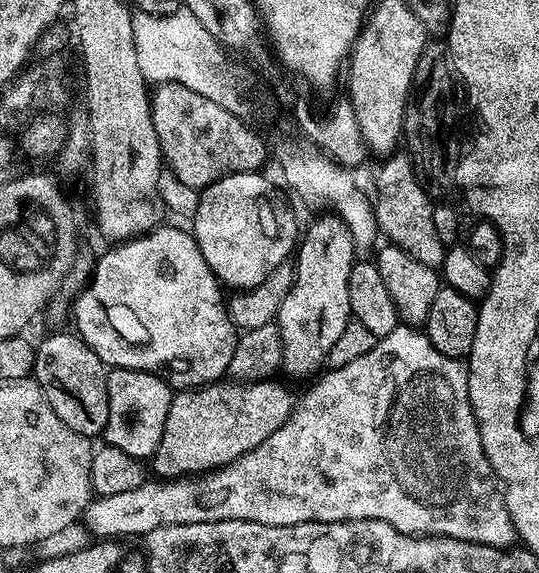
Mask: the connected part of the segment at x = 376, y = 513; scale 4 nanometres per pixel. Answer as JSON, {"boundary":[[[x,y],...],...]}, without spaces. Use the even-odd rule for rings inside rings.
{"boundary":[[[399,323],[396,330],[392,330],[392,334],[379,338],[376,346],[372,346],[372,350],[368,350],[368,354],[360,354],[360,358],[356,358],[356,362],[348,362],[348,366],[343,368],[330,368],[327,376],[319,375],[318,382],[311,388],[307,394],[303,404],[294,410],[293,416],[284,422],[282,426],[266,441],[261,442],[250,453],[244,454],[238,460],[231,464],[223,466],[223,468],[211,471],[210,473],[201,475],[199,478],[184,478],[181,480],[166,480],[163,482],[147,482],[142,484],[136,490],[127,490],[125,494],[112,494],[111,496],[99,496],[91,499],[90,505],[85,508],[80,517],[81,523],[86,523],[86,528],[91,532],[94,538],[122,538],[118,536],[138,536],[138,538],[146,537],[152,530],[156,530],[160,526],[176,526],[177,524],[191,524],[192,522],[224,522],[225,520],[251,520],[252,522],[260,522],[264,526],[296,526],[306,522],[344,522],[345,520],[379,520],[380,522],[388,522],[388,526],[392,526],[396,530],[400,530],[408,536],[447,536],[448,538],[460,539],[464,542],[474,542],[483,544],[492,548],[500,548],[510,550],[515,547],[518,540],[518,532],[514,528],[512,522],[512,514],[508,514],[508,506],[506,505],[506,494],[502,490],[498,475],[492,470],[492,462],[488,462],[488,454],[484,452],[484,442],[480,438],[480,430],[478,429],[478,419],[474,417],[472,410],[472,402],[468,394],[468,368],[462,360],[453,360],[444,354],[440,354],[436,350],[436,346],[432,346],[432,342],[426,337],[425,331],[419,330],[417,327]]]}

